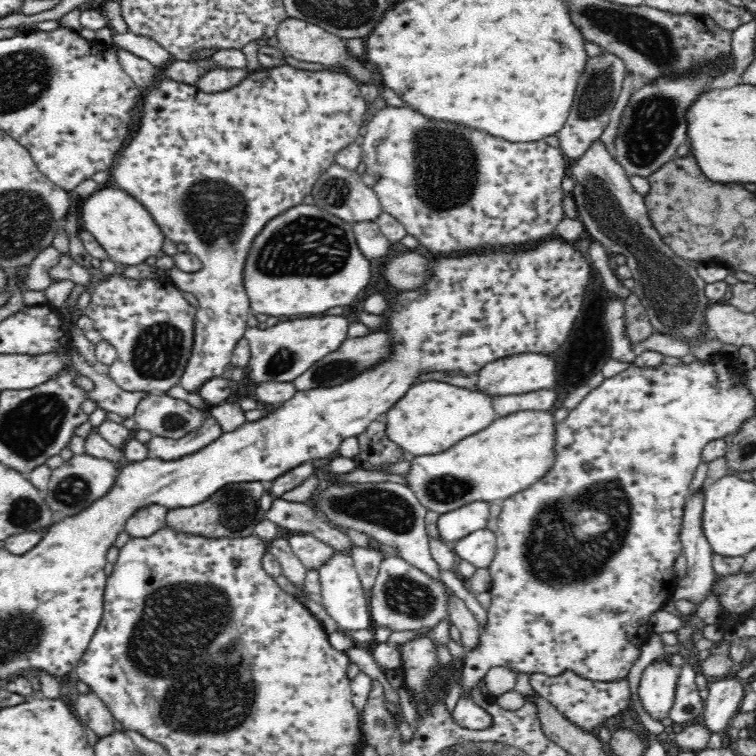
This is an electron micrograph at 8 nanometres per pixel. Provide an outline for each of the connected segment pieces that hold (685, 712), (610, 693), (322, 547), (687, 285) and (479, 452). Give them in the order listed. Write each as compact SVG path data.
M687 664L683 669L679 669L673 708L667 714L674 724L692 722L702 714L704 702L698 695L699 688L695 681L695 674L692 667Z
M571 671L564 672L560 676L534 673L530 675L530 684L536 693L547 698L548 702L564 713L569 721L588 733L599 730L610 718L624 712L632 700L627 680L622 680L622 682L594 682L584 680Z
M308 533L296 534L289 539L289 542L294 555L302 561L302 564L308 570L319 570L322 563L336 552L334 548Z
M598 138L594 142L594 146L588 148L588 152L584 154L581 160L570 162L568 176L575 182L575 187L570 192L570 196L575 200L579 210L578 219L584 224L585 230L592 238L604 245L606 250L626 256L627 265L635 282L633 292L641 300L648 313L647 317L657 334L663 334L678 342L685 342L690 352L698 346L708 344L714 338L713 334L709 328L708 332L706 332L706 329L701 330L701 327L707 322L706 313L708 308L713 304L712 300L706 295L706 289L704 289L707 282L699 276L697 267L687 264L685 259L678 256L664 242L658 229L652 224L650 213L646 203L644 203L644 197L633 189L628 174L615 160L613 153L606 150Z
M519 410L497 417L488 428L460 440L450 450L444 450L440 454L416 456L410 473L404 477L408 479L408 486L416 493L420 503L428 511L434 510L440 515L473 502L501 503L528 490L552 470L552 466L556 464L556 426L558 422L554 419L554 413L547 410Z

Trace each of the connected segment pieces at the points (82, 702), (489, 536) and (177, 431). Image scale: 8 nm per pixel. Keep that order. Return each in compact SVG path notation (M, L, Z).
M94 692L91 695L81 695L75 707L72 708L81 722L88 726L98 738L108 738L114 734L115 718Z
M482 529L451 546L457 558L462 558L476 566L489 568L497 550L497 537L491 530Z
M148 392L139 400L134 418L139 429L148 430L153 436L178 440L199 429L206 414L208 411L198 411L167 394Z

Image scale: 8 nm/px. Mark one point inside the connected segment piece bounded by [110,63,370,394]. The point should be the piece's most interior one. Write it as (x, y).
(212, 169)

